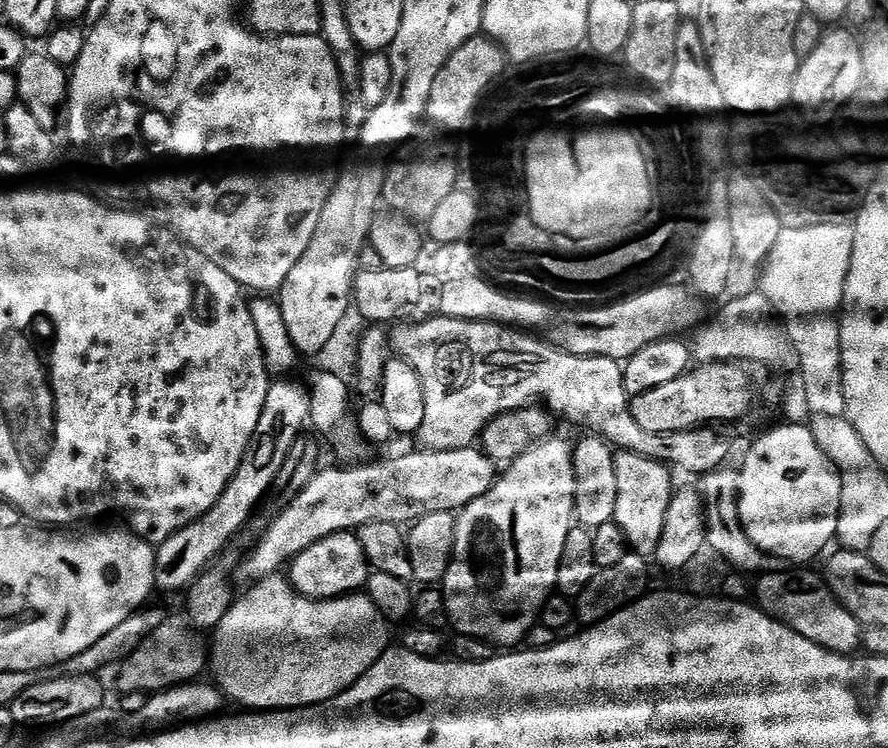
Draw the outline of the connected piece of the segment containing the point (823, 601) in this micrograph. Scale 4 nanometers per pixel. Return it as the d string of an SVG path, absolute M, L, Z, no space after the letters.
M777 570L759 577L760 585L756 588L756 596L760 611L788 625L802 638L822 646L828 652L837 652L839 656L852 656L862 648L862 625L845 610L843 604L836 599L832 589L823 579L820 580L808 570Z

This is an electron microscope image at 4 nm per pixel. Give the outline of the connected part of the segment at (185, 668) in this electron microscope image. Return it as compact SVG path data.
M187 623L159 624L156 631L136 647L135 652L119 665L120 677L116 684L121 693L125 692L163 692L178 684L195 681L196 676L206 668L206 644L199 640L197 629Z

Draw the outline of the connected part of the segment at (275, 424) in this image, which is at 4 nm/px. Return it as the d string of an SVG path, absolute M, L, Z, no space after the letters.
M276 382L266 394L266 406L262 418L258 418L258 430L222 498L210 506L210 510L200 520L190 526L179 528L164 544L156 548L155 587L164 592L187 589L188 585L209 567L225 551L224 547L244 528L244 523L252 516L252 511L260 504L264 495L273 491L278 474L290 454L290 446L301 439L300 432L309 423L308 401L303 391L299 392L292 382Z

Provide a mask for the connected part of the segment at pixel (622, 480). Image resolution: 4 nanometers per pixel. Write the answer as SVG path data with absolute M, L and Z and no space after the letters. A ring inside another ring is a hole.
M620 450L614 458L614 475L618 481L618 502L614 502L612 519L622 530L629 549L635 555L655 557L658 542L662 542L662 532L666 526L666 512L670 510L672 501L673 473L666 464L654 462L642 454Z

